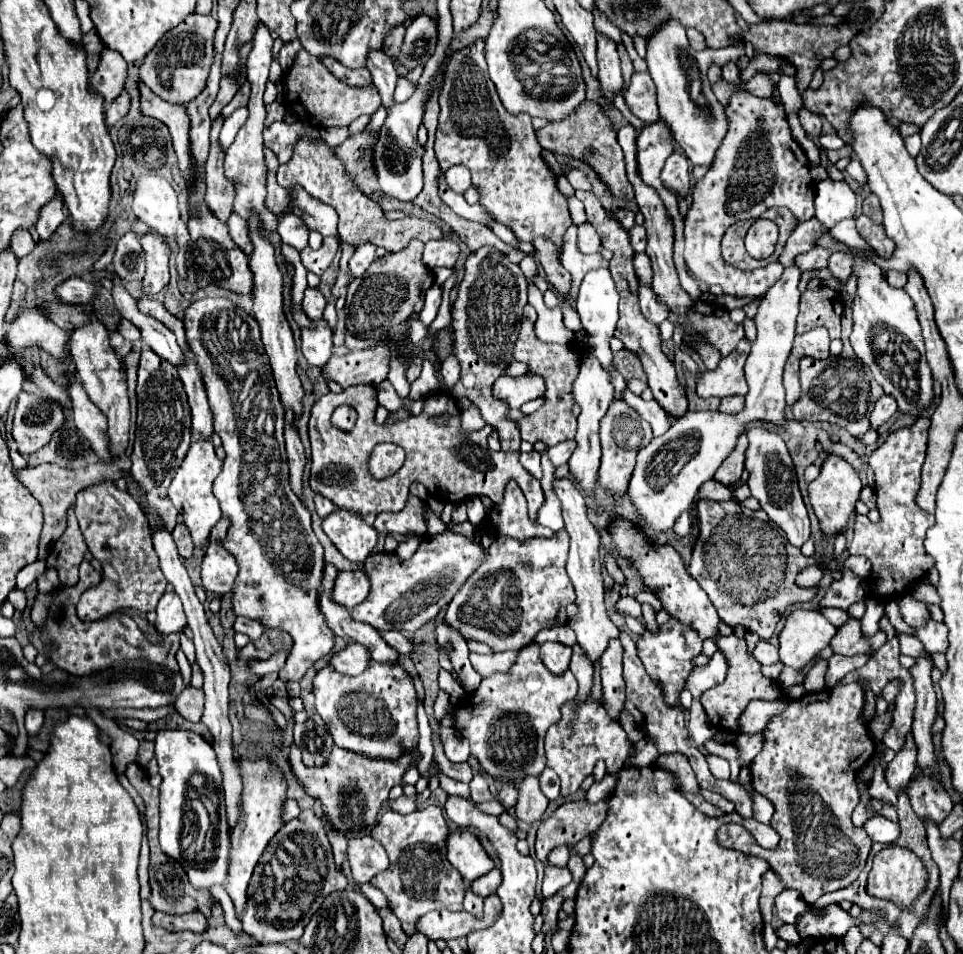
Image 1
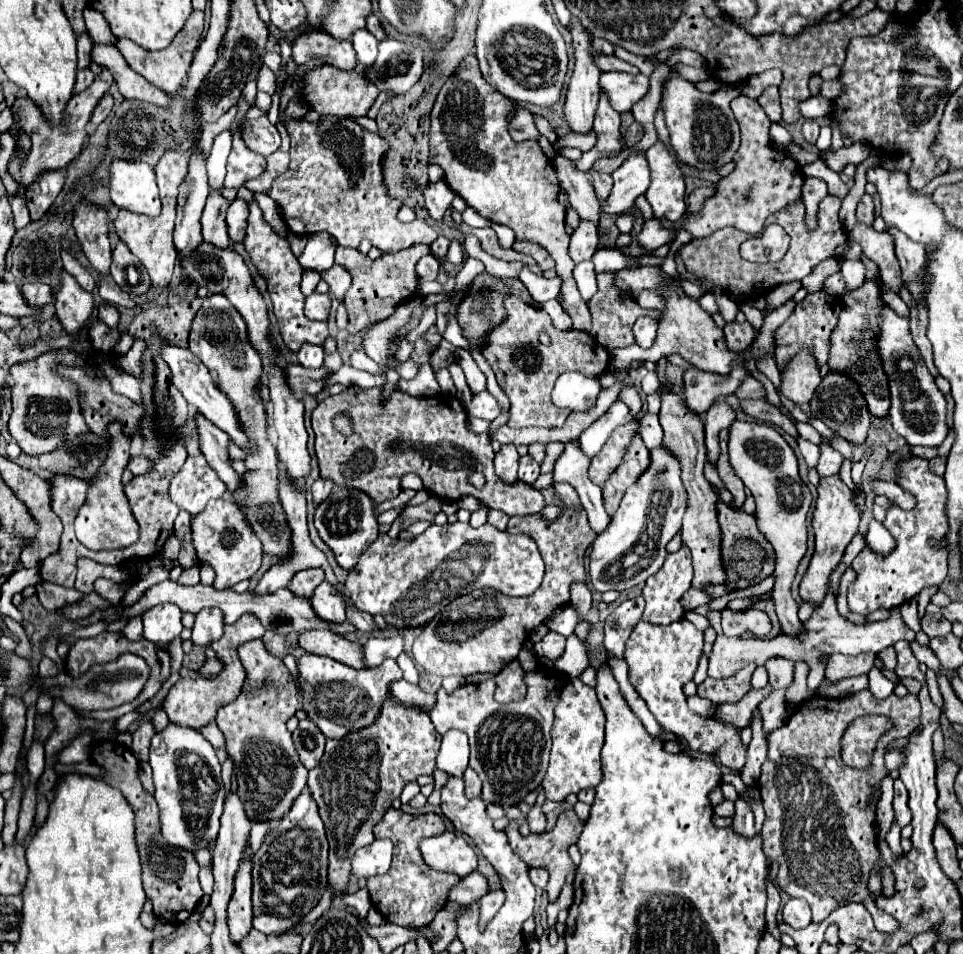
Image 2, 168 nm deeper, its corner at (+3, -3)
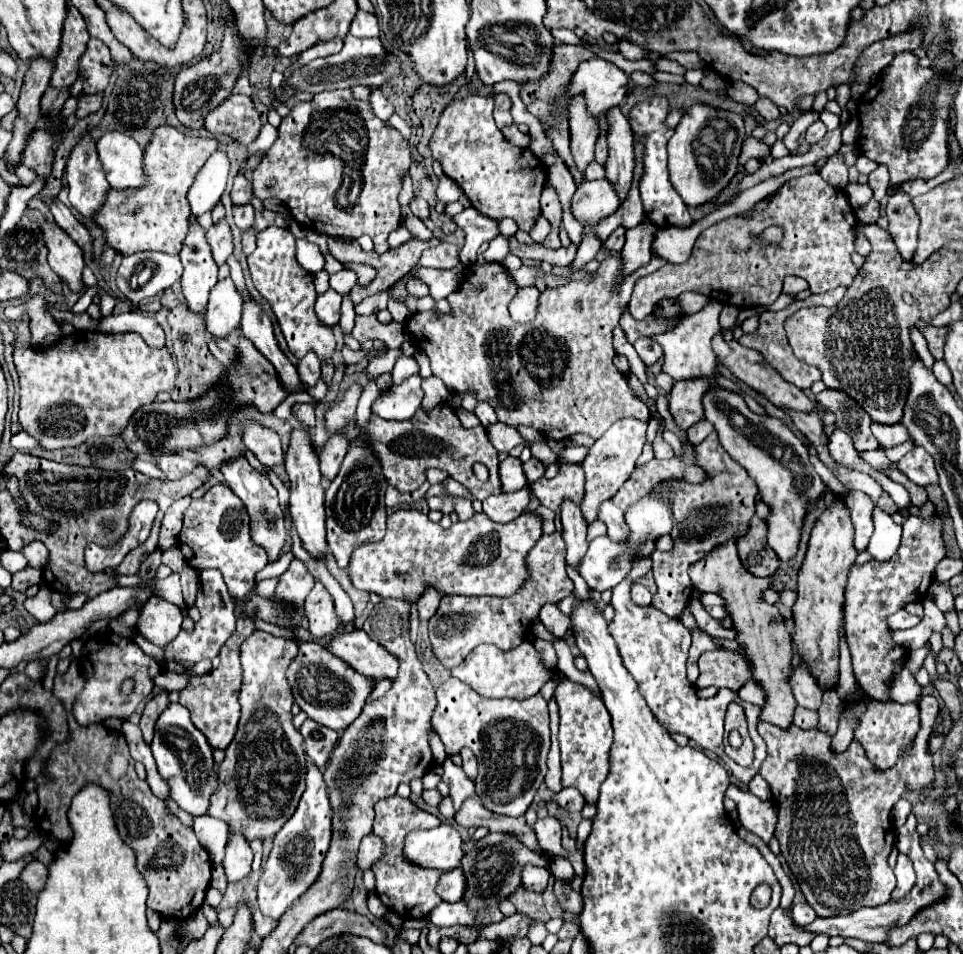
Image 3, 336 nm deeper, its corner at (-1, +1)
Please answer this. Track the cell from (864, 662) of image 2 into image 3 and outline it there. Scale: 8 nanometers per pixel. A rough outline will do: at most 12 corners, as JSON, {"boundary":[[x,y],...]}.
{"boundary":[[908,516],[886,562],[854,566],[846,642],[866,694],[890,702],[908,660],[886,622],[922,602],[946,556],[940,518]]}

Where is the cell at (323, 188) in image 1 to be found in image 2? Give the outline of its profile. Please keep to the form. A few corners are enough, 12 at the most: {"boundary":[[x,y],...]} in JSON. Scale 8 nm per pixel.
{"boundary":[[352,118],[288,120],[284,218],[384,254],[438,232],[396,220],[384,138]]}

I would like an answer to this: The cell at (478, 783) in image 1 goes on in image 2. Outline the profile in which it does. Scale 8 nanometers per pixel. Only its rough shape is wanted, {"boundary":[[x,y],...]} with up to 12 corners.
{"boundary":[[472,768],[462,778],[466,794],[478,798],[482,794],[482,782]]}

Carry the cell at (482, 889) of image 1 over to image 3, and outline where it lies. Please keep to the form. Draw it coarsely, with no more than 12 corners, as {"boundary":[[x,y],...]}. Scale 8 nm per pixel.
{"boundary":[[460,868],[444,872],[436,894],[444,902],[458,902],[464,894]]}

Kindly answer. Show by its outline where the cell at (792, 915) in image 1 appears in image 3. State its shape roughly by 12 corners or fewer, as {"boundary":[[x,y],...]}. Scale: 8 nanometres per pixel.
{"boundary":[[794,904],[792,916],[800,926],[816,920],[808,904]]}

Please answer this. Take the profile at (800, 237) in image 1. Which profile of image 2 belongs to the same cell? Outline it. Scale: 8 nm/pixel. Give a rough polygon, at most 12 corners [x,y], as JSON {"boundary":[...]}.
{"boundary":[[806,178],[802,200],[806,226],[818,228],[818,204],[828,196],[820,178]]}

